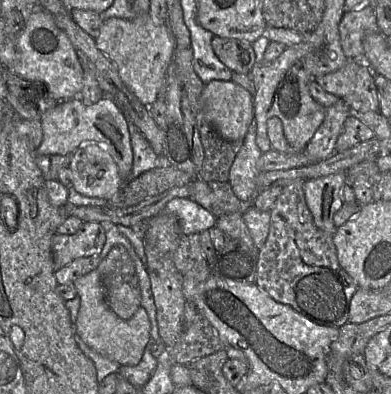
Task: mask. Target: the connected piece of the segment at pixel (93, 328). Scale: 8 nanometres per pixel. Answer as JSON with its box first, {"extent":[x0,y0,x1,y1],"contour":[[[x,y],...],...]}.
{"extent":[73,270,151,366],"contour":[[[97,270],[78,278],[73,284],[80,298],[75,334],[91,349],[120,366],[136,366],[151,341],[151,324],[145,309],[140,306],[130,320],[120,319],[106,303],[104,286]]]}

